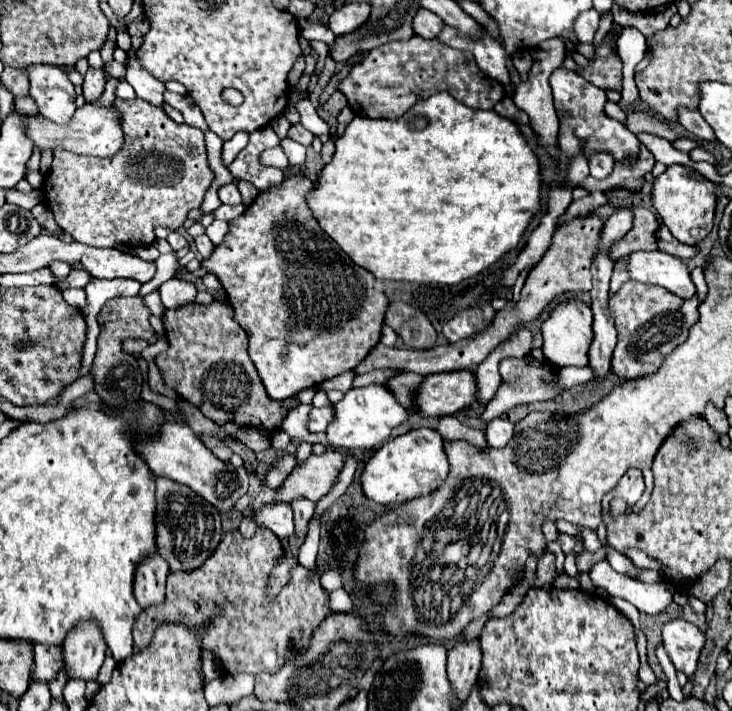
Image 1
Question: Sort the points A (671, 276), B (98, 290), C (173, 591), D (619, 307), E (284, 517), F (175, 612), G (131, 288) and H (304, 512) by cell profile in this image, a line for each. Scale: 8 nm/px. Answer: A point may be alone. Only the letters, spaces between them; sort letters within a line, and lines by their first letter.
A
B G
C F
D
E
H

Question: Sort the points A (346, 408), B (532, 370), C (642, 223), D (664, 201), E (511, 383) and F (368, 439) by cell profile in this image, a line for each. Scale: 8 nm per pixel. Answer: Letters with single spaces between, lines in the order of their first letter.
A F
B E
C
D

